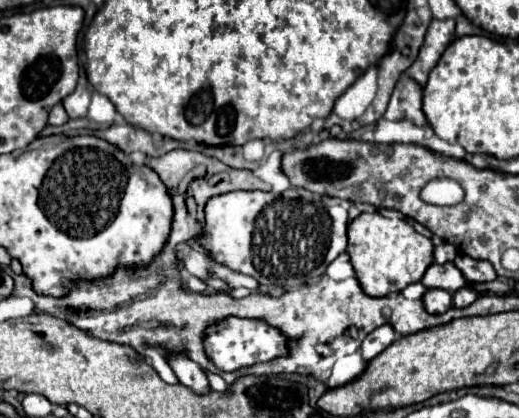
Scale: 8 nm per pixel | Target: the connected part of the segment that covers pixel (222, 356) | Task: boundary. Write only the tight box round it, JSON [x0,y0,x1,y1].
[205,317,287,371]

